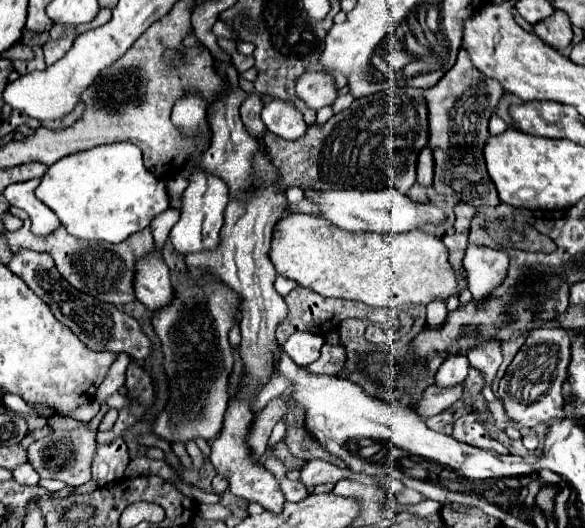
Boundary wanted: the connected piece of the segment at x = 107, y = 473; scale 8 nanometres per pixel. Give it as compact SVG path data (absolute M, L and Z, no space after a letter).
M116 438L108 444L96 444L96 454L92 460L92 478L98 480L100 488L110 488L110 484L116 484L130 462L126 442L122 438Z

